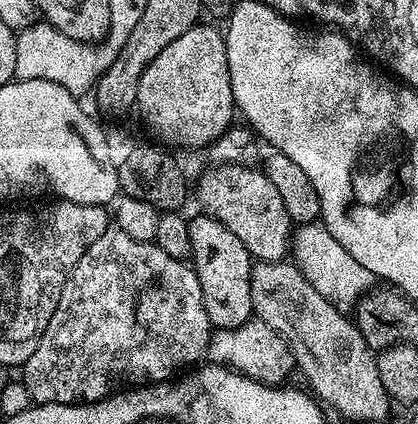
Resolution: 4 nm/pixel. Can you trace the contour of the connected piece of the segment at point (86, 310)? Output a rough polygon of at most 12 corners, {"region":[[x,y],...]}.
{"region":[[109,227],[21,373],[34,404],[172,380],[212,332],[187,261]]}

